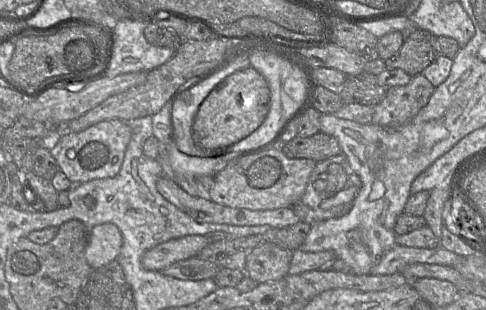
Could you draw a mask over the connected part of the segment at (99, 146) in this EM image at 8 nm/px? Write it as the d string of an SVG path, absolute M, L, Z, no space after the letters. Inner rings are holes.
M109 119L99 122L76 133L62 133L58 139L41 138L43 146L49 149L62 170L72 183L114 177L118 174L125 151L132 137L127 121Z

